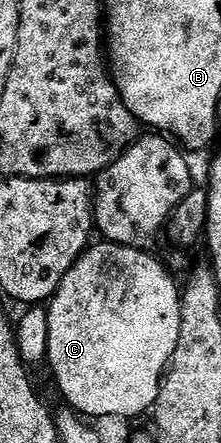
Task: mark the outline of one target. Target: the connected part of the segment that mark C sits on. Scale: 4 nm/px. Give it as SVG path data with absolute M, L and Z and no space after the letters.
M100 241L92 244L83 251L82 256L65 272L57 292L49 300L46 307L48 312L48 350L46 365L51 365L51 374L63 393L66 404L72 411L91 418L135 418L152 409L159 395L159 382L163 378L163 371L167 369L169 360L173 356L173 348L177 348L177 336L181 336L181 286L175 278L151 255L146 249L137 246L118 246L116 242Z

